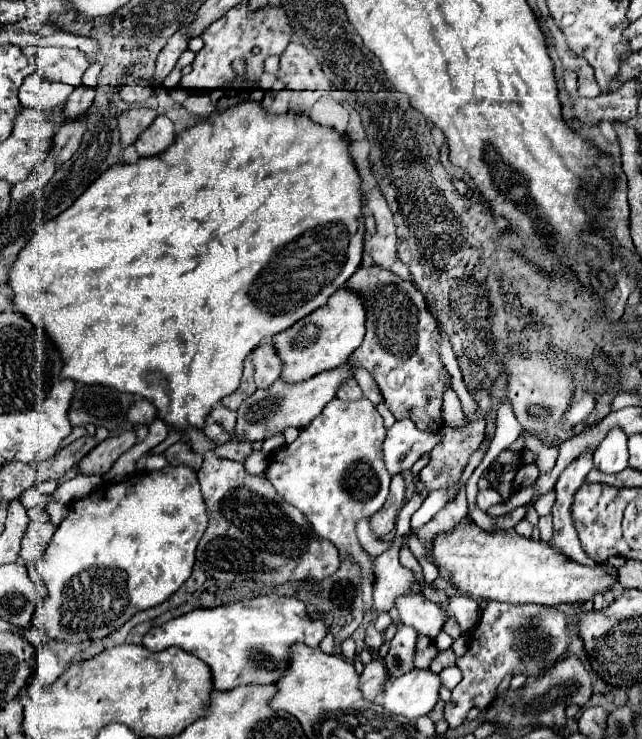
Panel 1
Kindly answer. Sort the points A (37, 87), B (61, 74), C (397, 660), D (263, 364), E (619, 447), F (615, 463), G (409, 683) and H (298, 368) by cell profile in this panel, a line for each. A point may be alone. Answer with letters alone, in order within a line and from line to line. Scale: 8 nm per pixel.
A
B
C
D
E F
G
H

